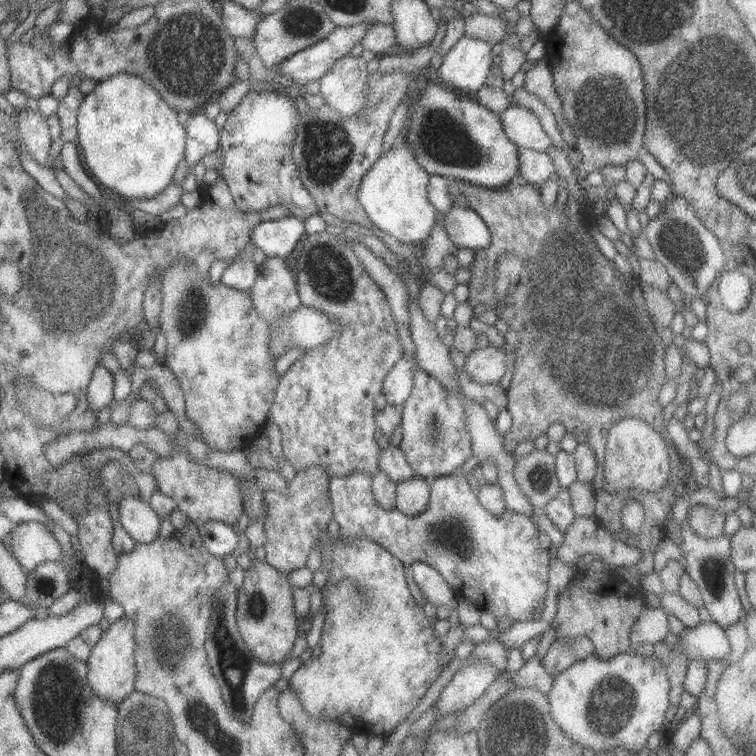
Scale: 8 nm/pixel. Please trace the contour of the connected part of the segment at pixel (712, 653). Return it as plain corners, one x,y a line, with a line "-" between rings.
699,621
679,634
679,645
687,660
721,660
729,652
729,643
715,621

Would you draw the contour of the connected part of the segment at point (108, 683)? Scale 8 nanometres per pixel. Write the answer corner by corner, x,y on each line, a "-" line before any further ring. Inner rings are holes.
121,617
109,623
109,627
101,632
99,640
90,647
88,658
85,661
87,666
86,679
91,691
115,706
129,695
133,690
135,680
135,664
133,648
133,621

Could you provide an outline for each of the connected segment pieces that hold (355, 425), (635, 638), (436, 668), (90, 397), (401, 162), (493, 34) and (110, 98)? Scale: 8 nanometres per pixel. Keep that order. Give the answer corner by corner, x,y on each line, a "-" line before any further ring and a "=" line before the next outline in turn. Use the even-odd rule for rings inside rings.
325,230
303,237
293,273
300,305
319,310
328,318
334,319
339,324
339,329
325,345
308,349
301,358
294,359
287,370
278,377
267,420
279,429
283,456
295,471
319,465
329,477
345,477
353,472
371,477
378,472
376,463
380,452
373,438
373,416
376,412
373,400
381,394
386,372
399,360
403,350
397,339
393,315
383,291
365,272
351,247
=
645,607
639,612
629,632
629,641
637,645
653,645
663,642
669,634
666,615
662,608
=
326,531
323,532
322,536
319,536
317,542
314,546
315,553
321,553
323,560
321,560
321,570
327,572
327,579
325,580
325,585
321,590
321,602
323,603
323,608
325,609
325,618
323,620
323,626
320,632
319,639
319,656
317,658
309,659
303,662
303,669
295,672
293,676
289,677
288,686
295,691
303,711
307,715
311,716
313,719
319,721
327,721
337,723
339,726
345,729
349,729
349,732
354,734
365,734
369,735
381,735
386,736
391,731
394,730
395,726
399,726
407,714
415,708
419,700
421,700
425,690
429,688
430,684
436,680
437,676
441,672
442,668
440,666
441,654
439,649
441,649
440,638
435,636
433,632
433,621
427,620
422,612
422,608
415,604
413,597
407,589
407,582
403,577
403,567
402,562
395,558
393,555
389,554
387,550
381,548
378,544
375,544
372,540
359,537
343,537
339,534
333,542
328,539
=
98,364
93,368
86,387
86,404
91,411
97,412
111,406
113,382
114,376
103,364
=
403,140
383,152
361,178
357,189
357,200
369,218
373,231
385,233
401,244
417,245
423,242
439,215
427,200
429,176
429,172
421,170
=
474,13
466,14
463,22
463,36
484,41
492,48
501,43
510,31
505,21
497,16
=
123,72
98,81
77,107
76,124
77,146
87,172
99,184
117,192
125,202
153,198
172,184
175,168
183,159
184,126
177,120
176,112
141,78

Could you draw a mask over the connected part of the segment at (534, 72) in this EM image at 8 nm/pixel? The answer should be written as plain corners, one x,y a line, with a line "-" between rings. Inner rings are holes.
547,57
537,59
537,63
531,66
525,73
523,79
523,90
531,96
538,98
553,114
556,128
569,148
574,148
575,139
566,120
563,118
562,106
557,92
553,90
551,83
551,69
549,68

